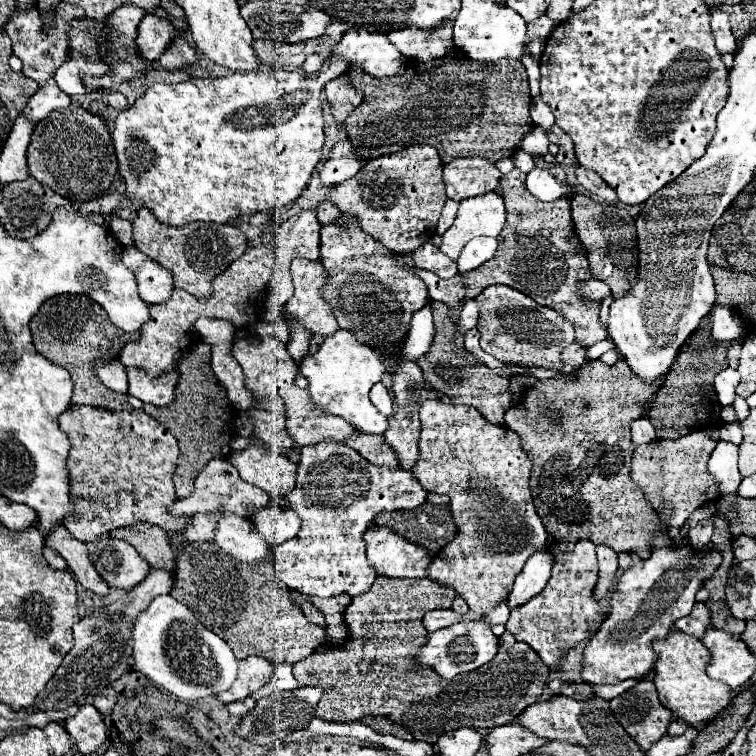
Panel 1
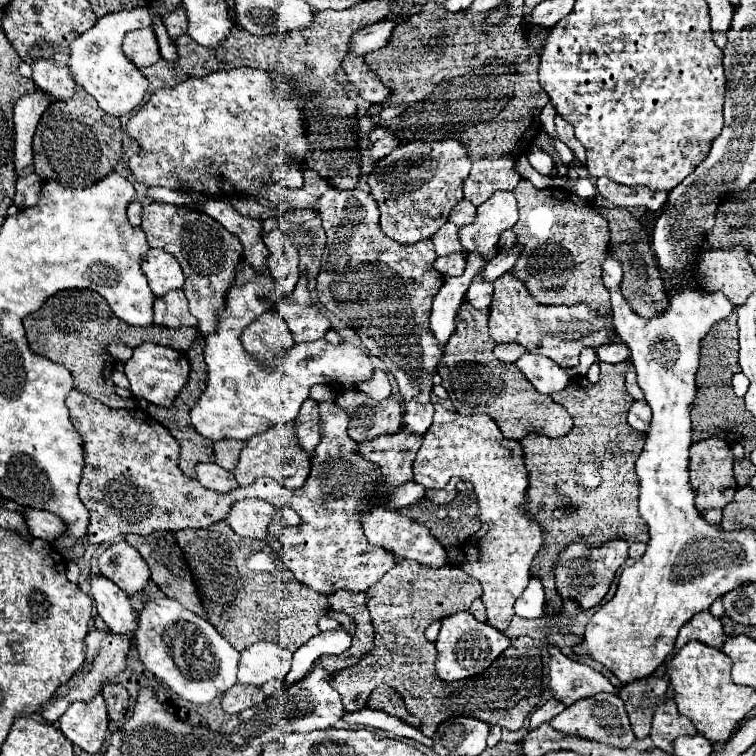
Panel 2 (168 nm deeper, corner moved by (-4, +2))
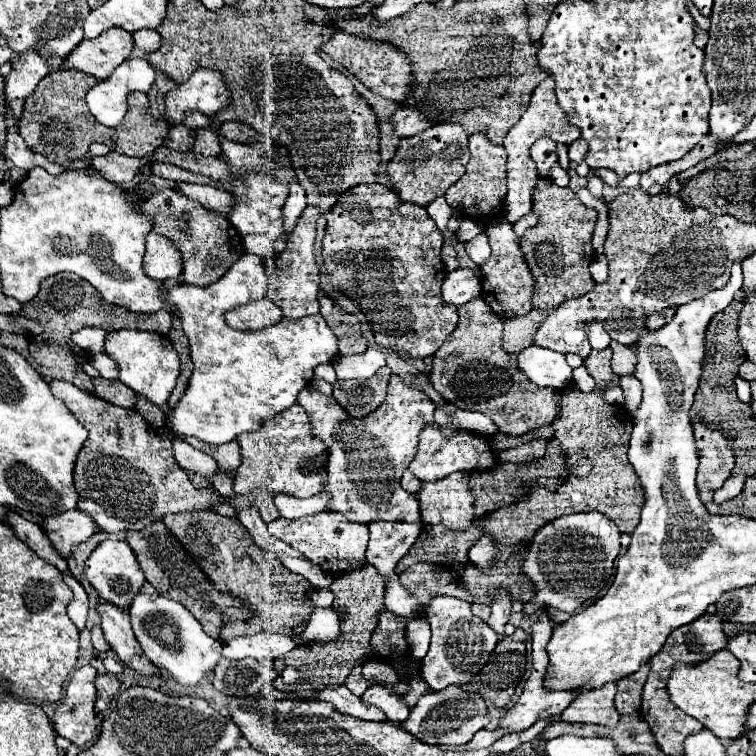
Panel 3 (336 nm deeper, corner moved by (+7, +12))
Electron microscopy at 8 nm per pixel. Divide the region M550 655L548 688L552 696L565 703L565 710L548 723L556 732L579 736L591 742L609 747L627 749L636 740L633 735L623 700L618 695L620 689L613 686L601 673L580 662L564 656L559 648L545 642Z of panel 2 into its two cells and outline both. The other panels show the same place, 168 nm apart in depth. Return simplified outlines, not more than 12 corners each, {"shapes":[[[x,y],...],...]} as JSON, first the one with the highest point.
{"shapes":[[[550,655],[548,688],[571,706],[581,698],[619,693],[601,673],[564,656]],[[618,693],[581,698],[556,732],[627,749],[636,740]]]}

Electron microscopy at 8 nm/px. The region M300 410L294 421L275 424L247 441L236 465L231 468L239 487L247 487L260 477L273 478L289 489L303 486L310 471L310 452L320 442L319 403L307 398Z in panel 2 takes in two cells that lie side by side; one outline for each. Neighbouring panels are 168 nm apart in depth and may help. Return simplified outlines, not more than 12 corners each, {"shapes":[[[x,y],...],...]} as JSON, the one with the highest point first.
{"shapes":[[[303,402],[294,420],[299,448],[310,453],[320,442],[319,403]],[[294,421],[248,440],[231,470],[239,487],[269,477],[303,486],[310,453]]]}

